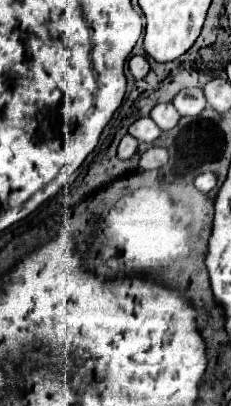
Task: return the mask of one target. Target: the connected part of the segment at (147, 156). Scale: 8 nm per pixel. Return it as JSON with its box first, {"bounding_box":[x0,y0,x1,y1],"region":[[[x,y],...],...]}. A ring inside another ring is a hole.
{"bounding_box":[140,146,168,170],"region":[[[152,146],[140,156],[140,170],[158,170],[166,162],[168,162],[168,150],[160,146]]]}

